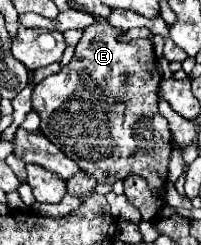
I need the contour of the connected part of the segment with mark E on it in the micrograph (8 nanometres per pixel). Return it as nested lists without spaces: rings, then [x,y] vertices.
[[[97,18],[97,22],[89,28],[85,28],[83,32],[83,38],[79,40],[77,48],[75,48],[75,56],[73,60],[63,66],[63,70],[55,76],[47,76],[43,82],[35,84],[33,88],[33,110],[39,114],[41,118],[41,124],[39,124],[39,132],[43,136],[47,136],[67,158],[71,158],[83,172],[87,174],[93,174],[97,178],[99,184],[115,184],[117,180],[125,180],[127,176],[131,174],[137,174],[141,178],[145,178],[149,182],[149,186],[153,188],[153,192],[157,194],[157,204],[159,206],[165,206],[165,200],[161,196],[163,192],[163,186],[167,182],[167,164],[169,164],[169,156],[171,156],[171,146],[173,146],[173,138],[171,138],[171,132],[169,132],[169,124],[167,120],[159,114],[159,98],[157,98],[157,88],[159,88],[159,82],[161,82],[161,74],[157,70],[157,58],[155,58],[155,52],[153,52],[153,42],[151,40],[129,40],[129,42],[121,42],[119,36],[123,32],[119,28],[113,28],[105,18]]]

